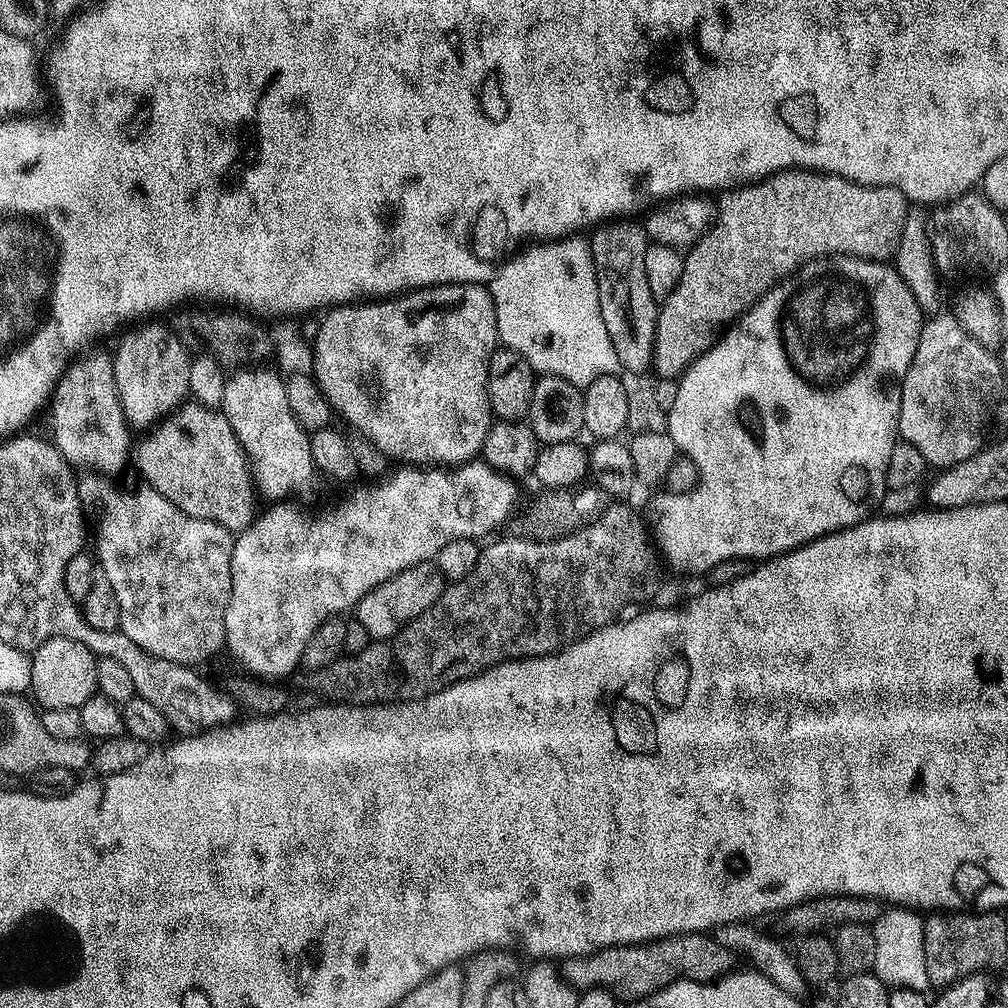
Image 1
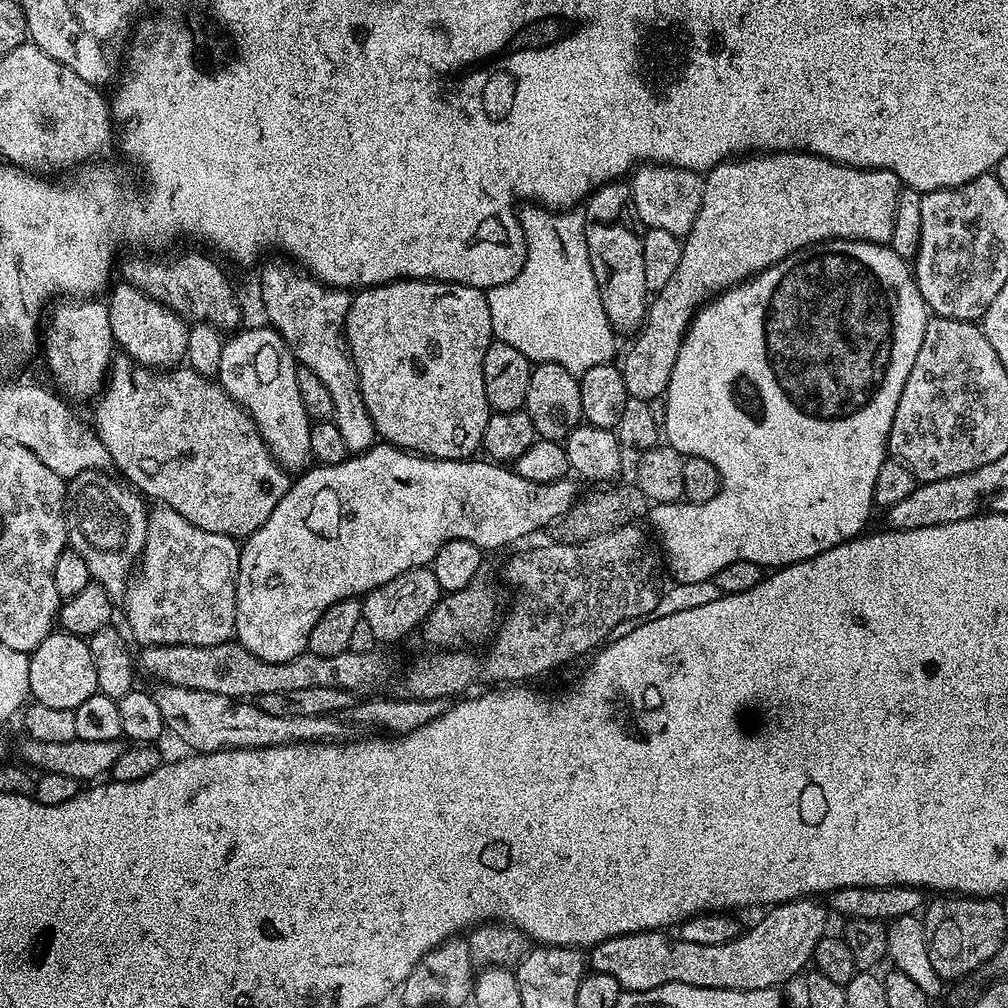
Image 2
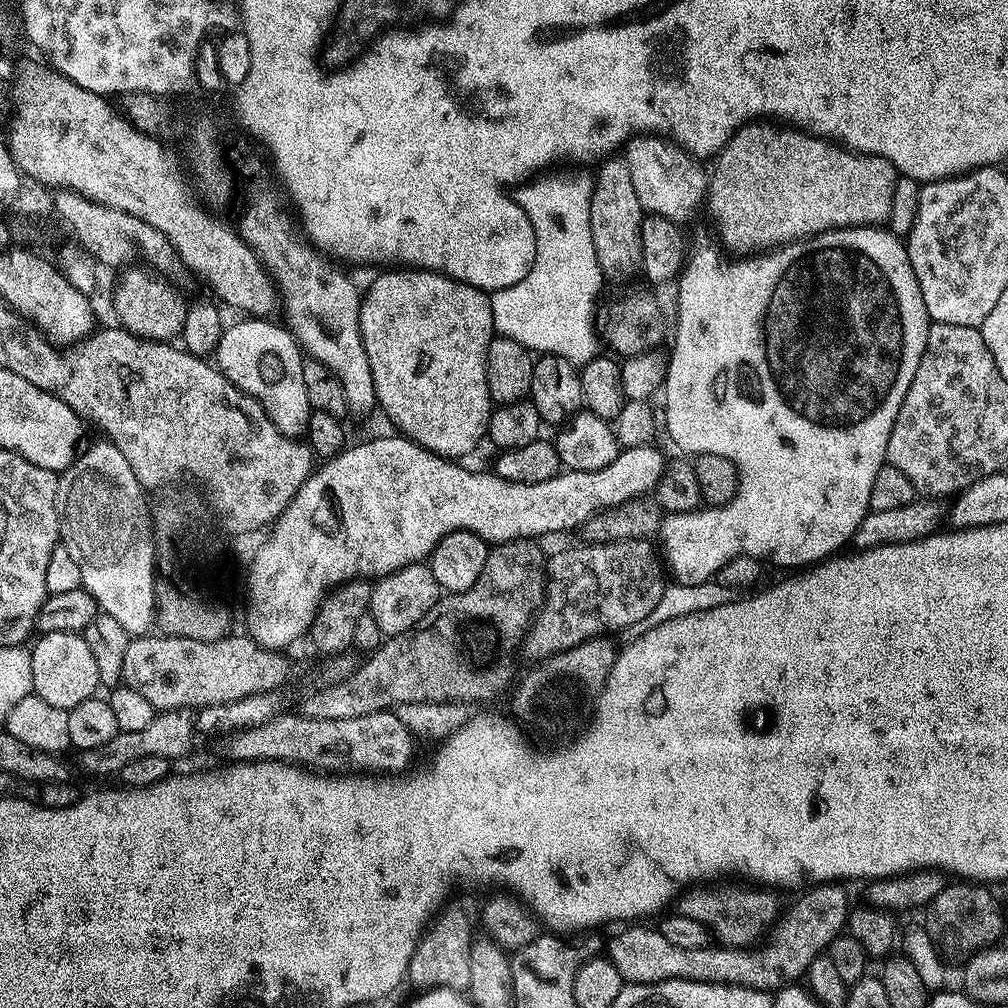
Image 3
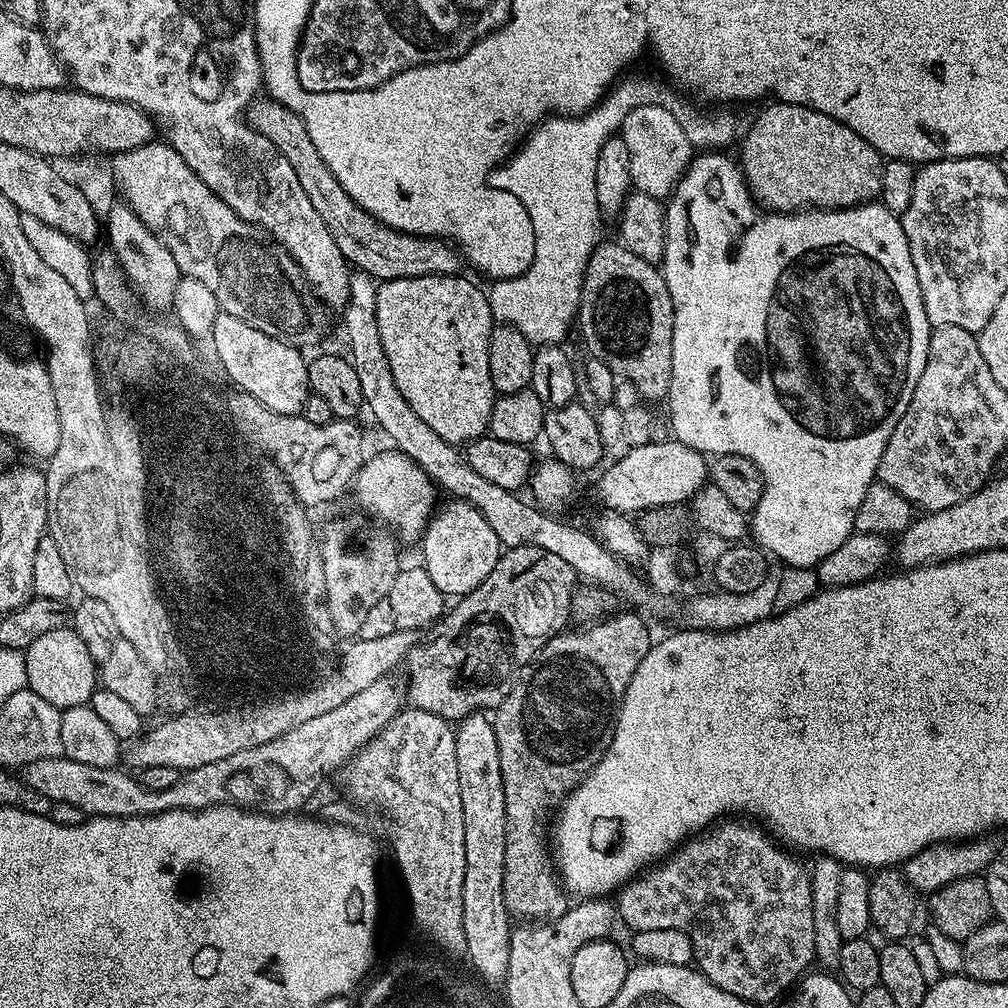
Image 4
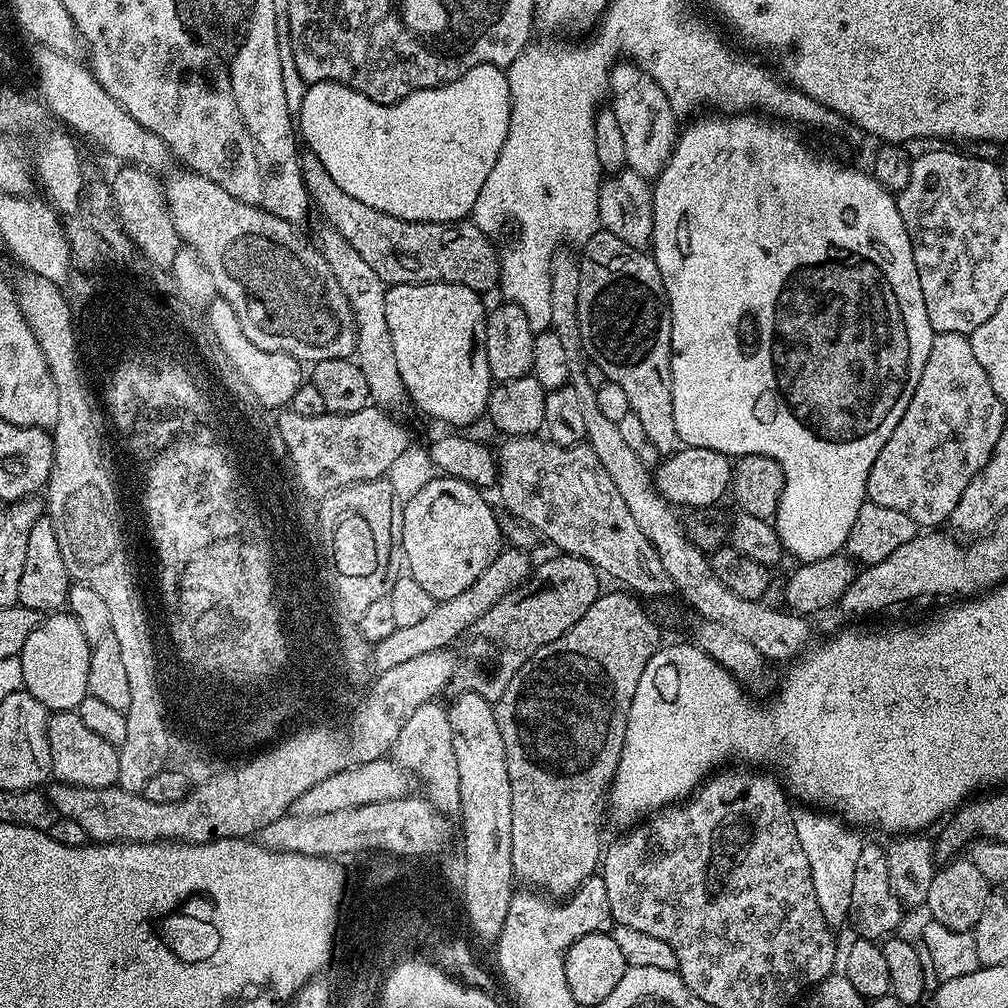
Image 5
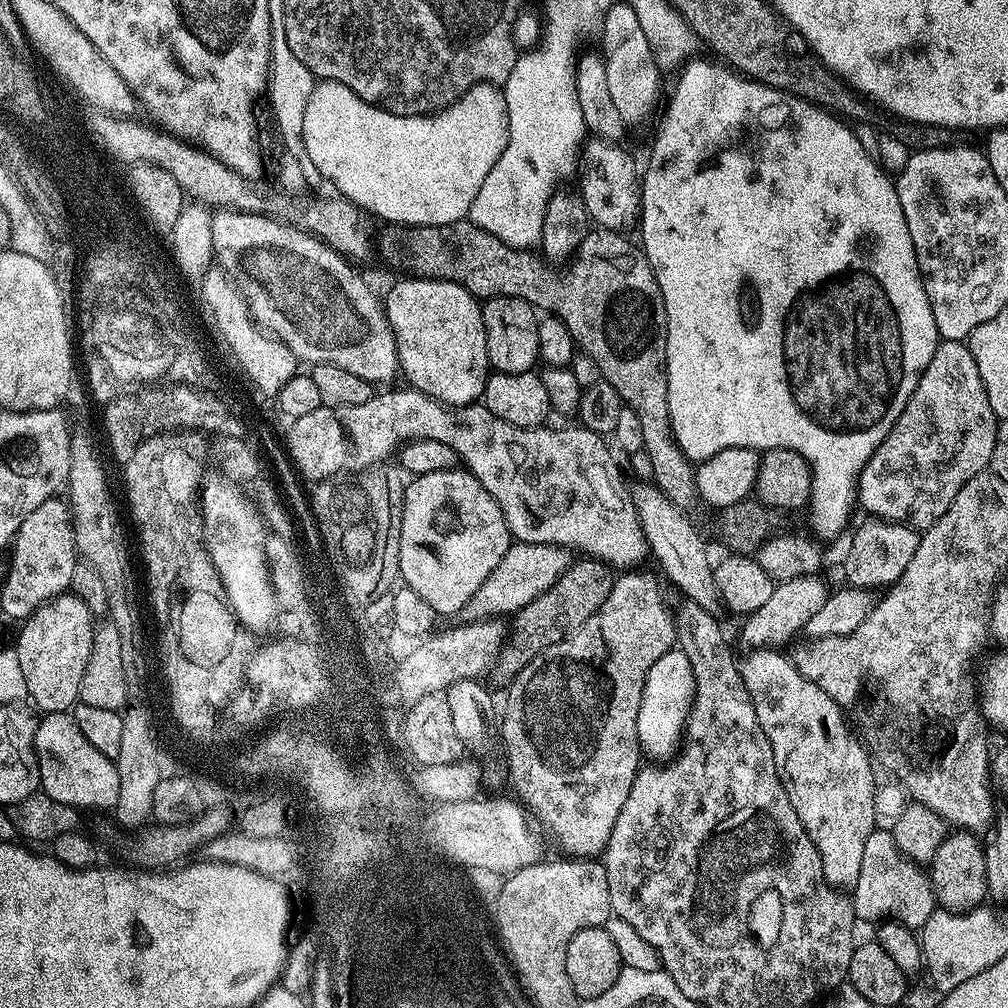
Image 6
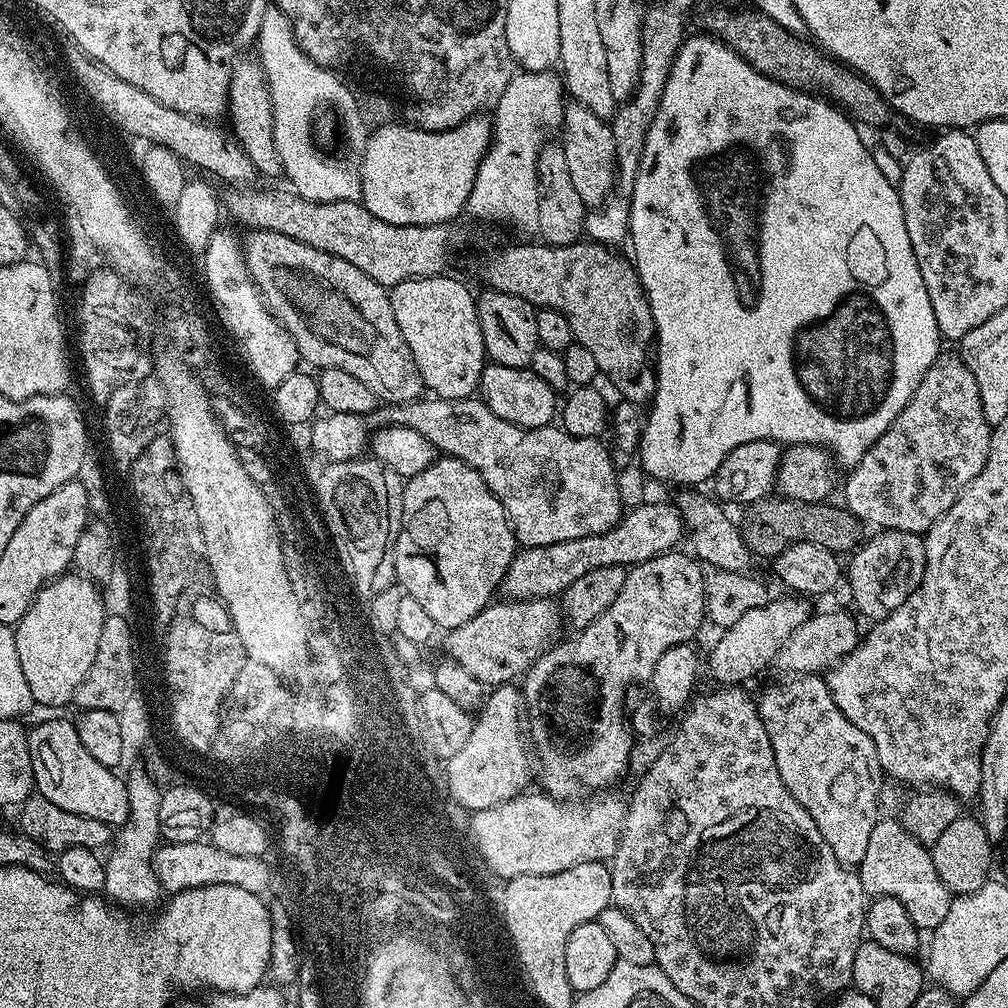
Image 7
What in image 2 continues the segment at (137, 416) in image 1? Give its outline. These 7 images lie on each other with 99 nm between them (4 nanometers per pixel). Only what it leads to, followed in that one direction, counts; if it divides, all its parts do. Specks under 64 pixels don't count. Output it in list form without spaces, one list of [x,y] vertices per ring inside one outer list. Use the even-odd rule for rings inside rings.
[[[117,283],[116,289],[111,289],[112,297],[106,300],[108,313],[110,314],[110,330],[112,339],[117,345],[120,344],[125,353],[131,356],[137,364],[144,368],[155,368],[157,370],[171,370],[181,363],[188,354],[188,329],[184,317],[177,312],[171,312],[165,304],[159,304],[154,298],[147,296],[142,290],[138,290],[132,284]]]

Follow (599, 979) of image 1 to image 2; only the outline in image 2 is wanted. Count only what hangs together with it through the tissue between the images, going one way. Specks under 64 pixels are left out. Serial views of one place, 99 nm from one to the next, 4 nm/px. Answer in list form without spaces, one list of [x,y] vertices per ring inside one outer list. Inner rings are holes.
[[[801,898],[769,907],[765,911],[768,913],[749,932],[747,929],[736,939],[714,946],[682,942],[664,930],[612,936],[600,944],[592,945],[590,968],[594,972],[610,974],[610,978],[614,978],[624,992],[645,992],[663,984],[689,984],[699,988],[743,992],[779,989],[780,984],[786,983],[791,976],[799,977],[809,967],[818,942],[826,935],[827,928],[824,927],[828,924],[830,912],[820,902],[816,898]]]

